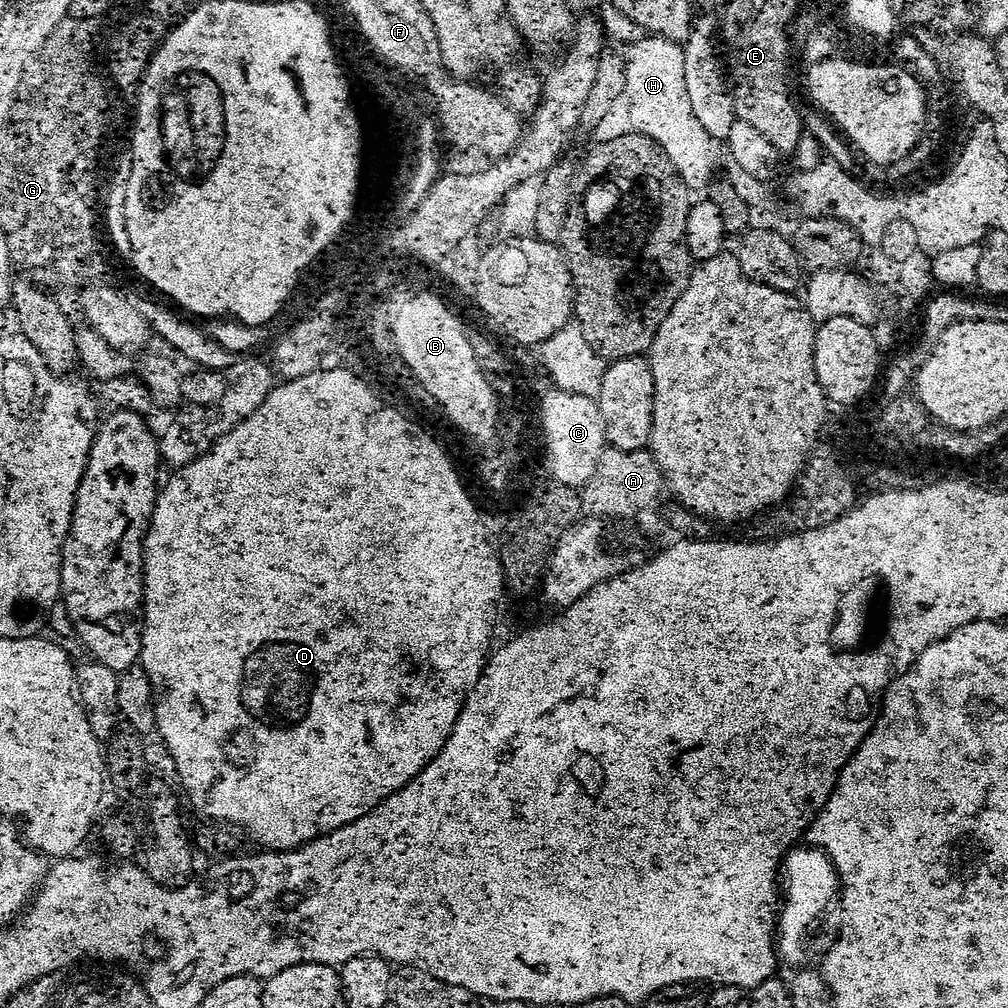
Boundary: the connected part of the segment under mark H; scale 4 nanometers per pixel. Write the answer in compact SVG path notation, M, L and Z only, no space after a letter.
M648 34L627 47L626 59L628 61L627 78L630 87L630 98L626 103L626 112L628 117L630 116L631 122L629 125L635 131L648 136L662 146L689 191L698 192L698 190L704 189L709 184L712 172L716 168L716 152L714 150L716 141L703 129L690 105L690 96L686 89L683 47L677 41Z

